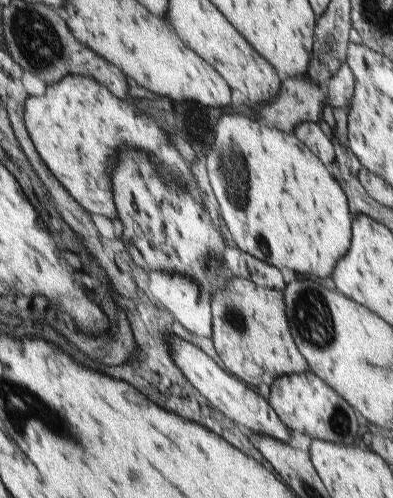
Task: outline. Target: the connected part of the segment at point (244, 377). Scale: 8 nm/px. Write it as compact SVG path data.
M237 277L231 281L224 291L211 297L212 330L211 340L225 366L225 370L241 379L244 383L253 386L266 384L269 388L272 382L284 375L303 375L308 368L308 362L299 352L286 317L286 304L283 294L276 290L261 288L253 281Z

